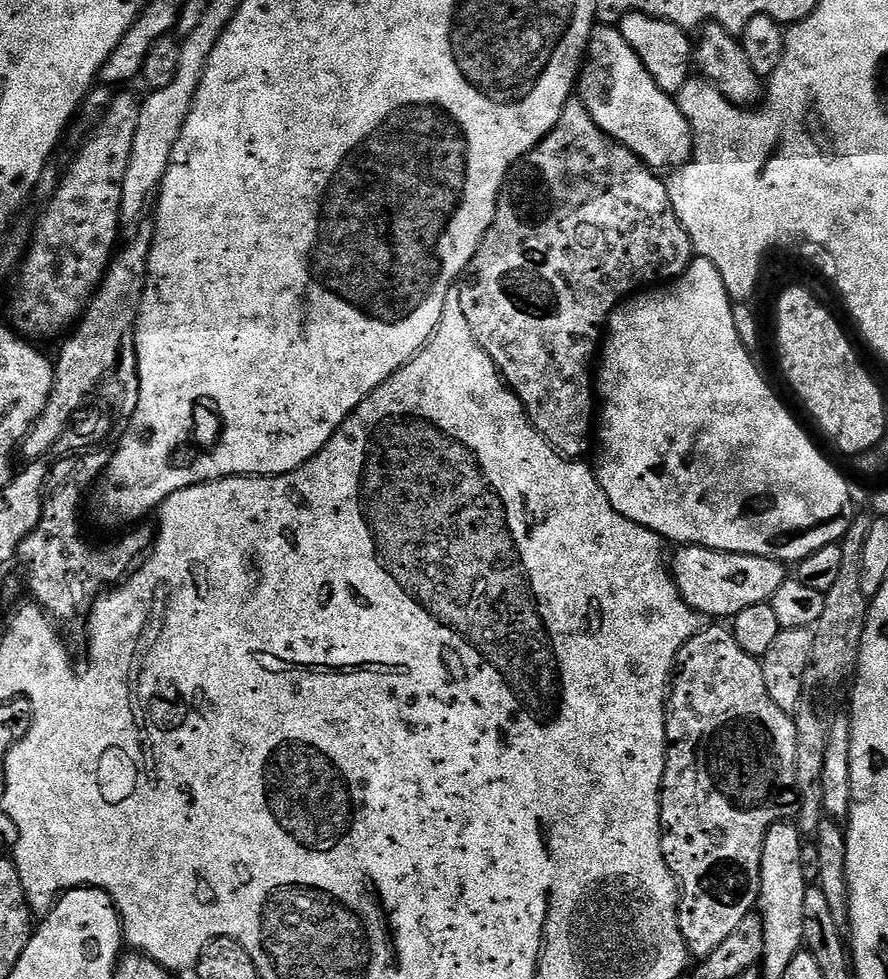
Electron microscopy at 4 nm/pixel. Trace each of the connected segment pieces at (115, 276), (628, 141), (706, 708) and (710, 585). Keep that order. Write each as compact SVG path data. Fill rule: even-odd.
M128 248L122 252L113 255L110 267L100 281L96 295L92 297L92 303L84 309L78 327L67 337L69 340L61 348L60 357L55 357L56 381L52 387L50 402L28 429L22 445L25 461L47 457L47 452L51 453L55 449L58 438L62 438L73 427L77 419L76 411L89 403L88 395L107 376L120 376L120 404L125 410L135 408L138 402L140 376L136 373L136 323L140 317L140 307L148 281L148 257L136 248Z
M595 25L576 87L578 98L598 127L639 157L648 167L680 168L693 157L692 128L679 103L653 82L619 27Z
M701 627L700 633L694 638L690 638L684 651L676 656L676 666L672 674L672 682L668 693L666 715L668 718L668 756L664 759L664 784L660 787L660 826L664 831L662 835L662 854L664 855L666 866L672 871L672 875L675 876L678 881L678 891L680 893L678 915L680 917L682 938L688 943L689 953L691 953L693 957L703 958L714 954L714 950L718 950L718 946L722 946L722 942L726 942L726 938L730 938L730 934L734 934L734 929L738 927L738 922L742 922L742 918L753 915L754 909L757 907L760 899L760 867L762 866L762 846L766 842L766 834L770 830L770 826L791 821L793 819L792 815L796 812L796 807L800 804L800 796L796 793L796 788L798 789L798 773L796 771L796 722L789 713L783 712L783 710L776 705L774 698L770 698L770 694L766 690L766 678L762 678L761 661L755 656L746 654L746 650L742 650L742 646L738 646L738 642L732 637L731 631L729 631L727 627Z
M684 546L677 552L680 553L673 560L671 557L670 560L672 579L676 582L676 588L680 591L680 596L704 618L708 618L708 616L734 618L739 612L746 610L746 606L769 603L774 590L778 590L778 586L782 586L782 582L786 579L785 565L781 561L772 560L768 556L747 556L737 552L719 552L713 548L698 548L695 546Z

